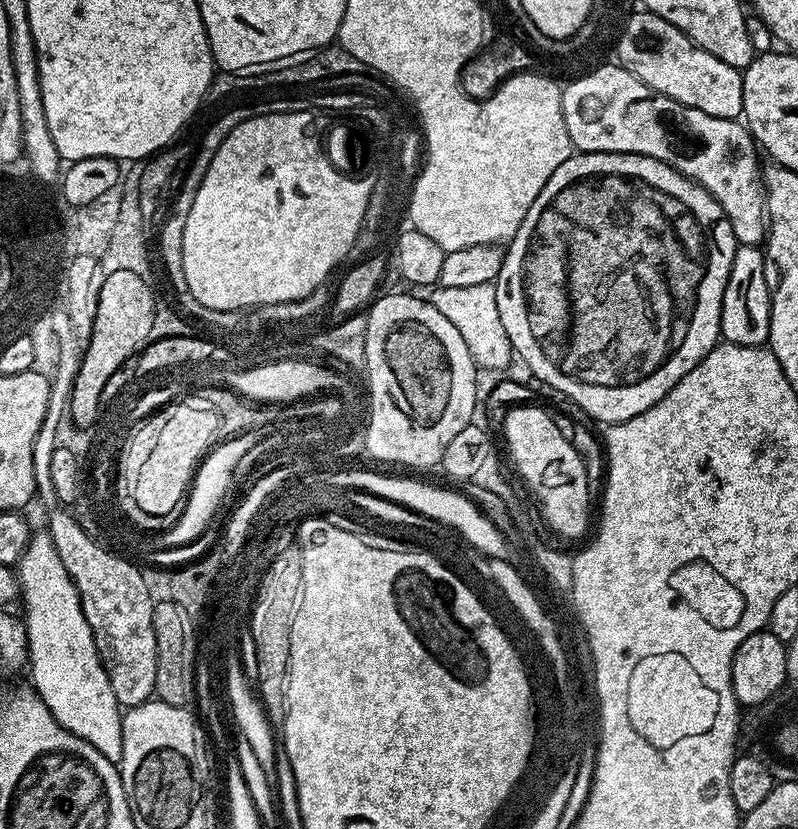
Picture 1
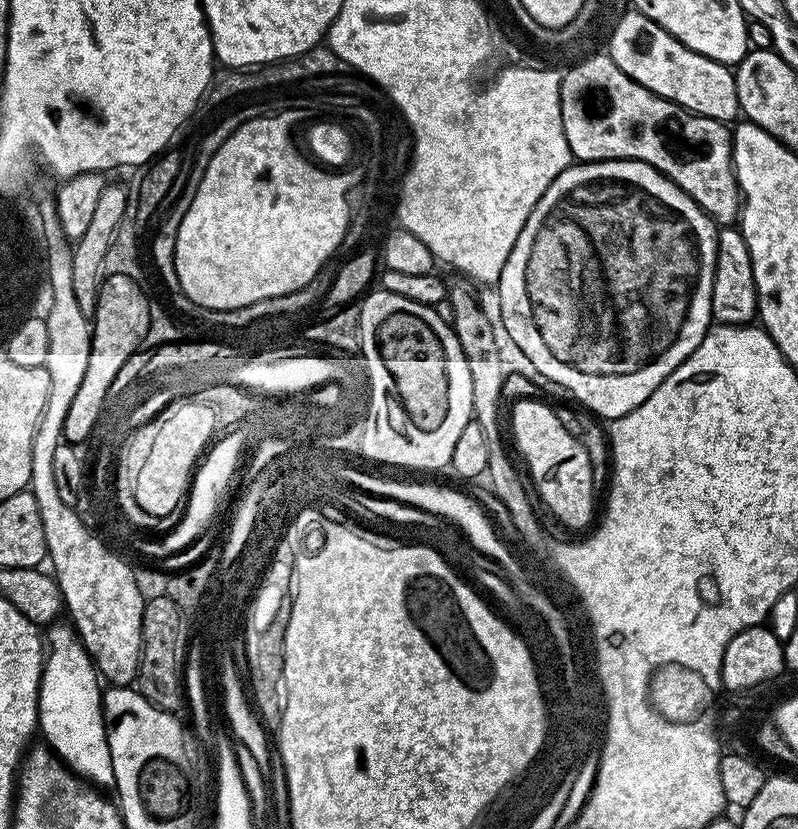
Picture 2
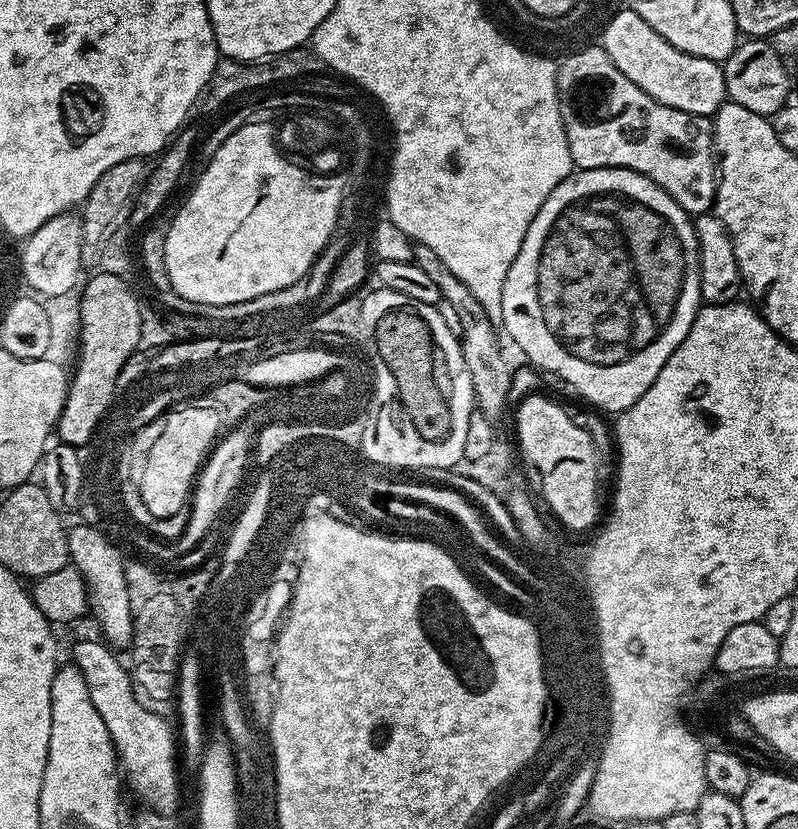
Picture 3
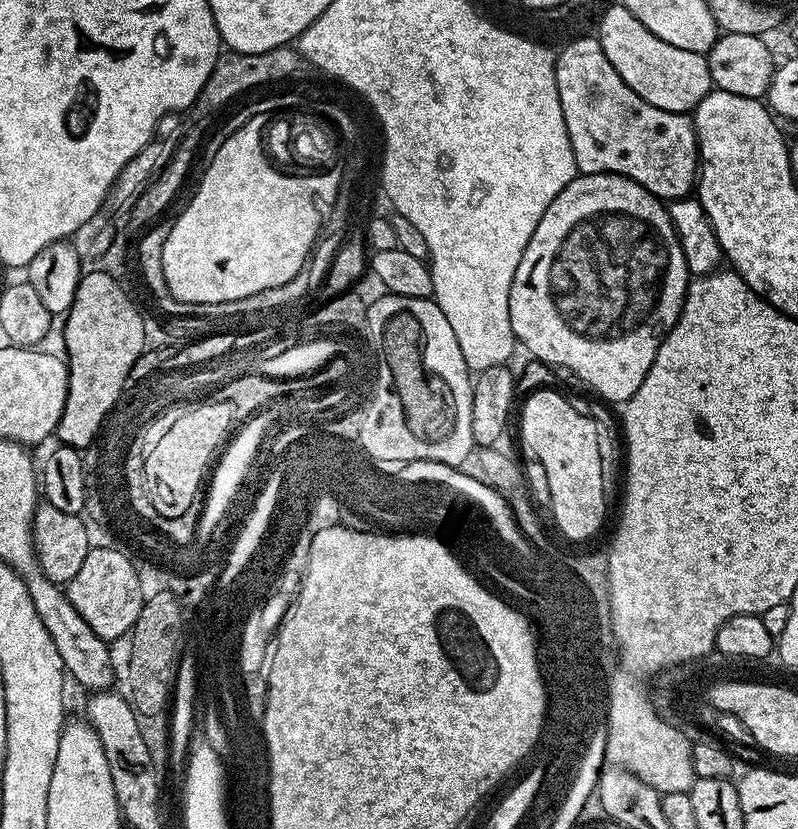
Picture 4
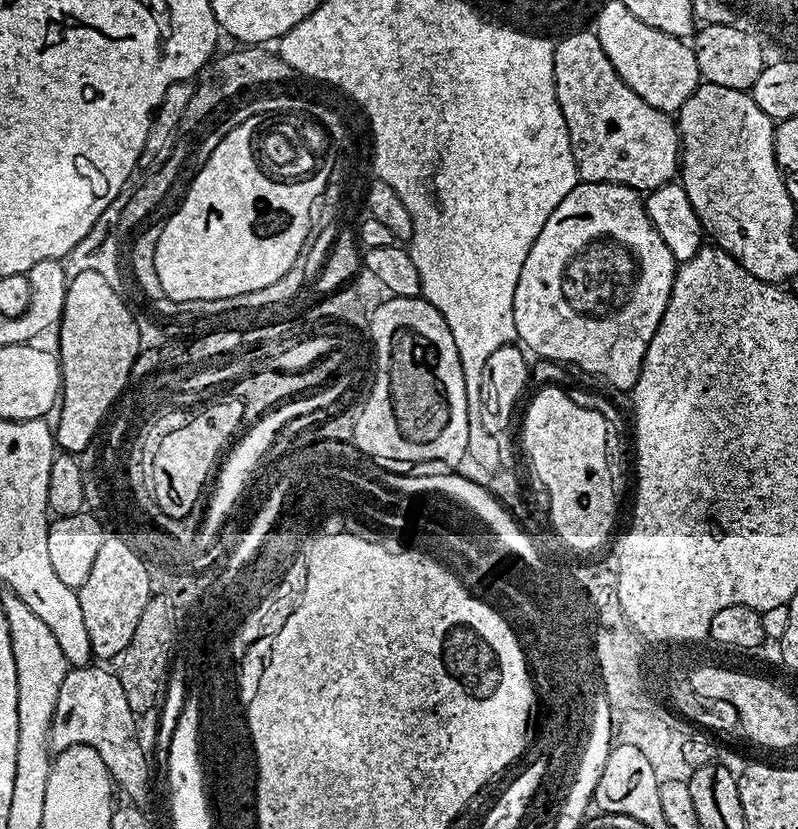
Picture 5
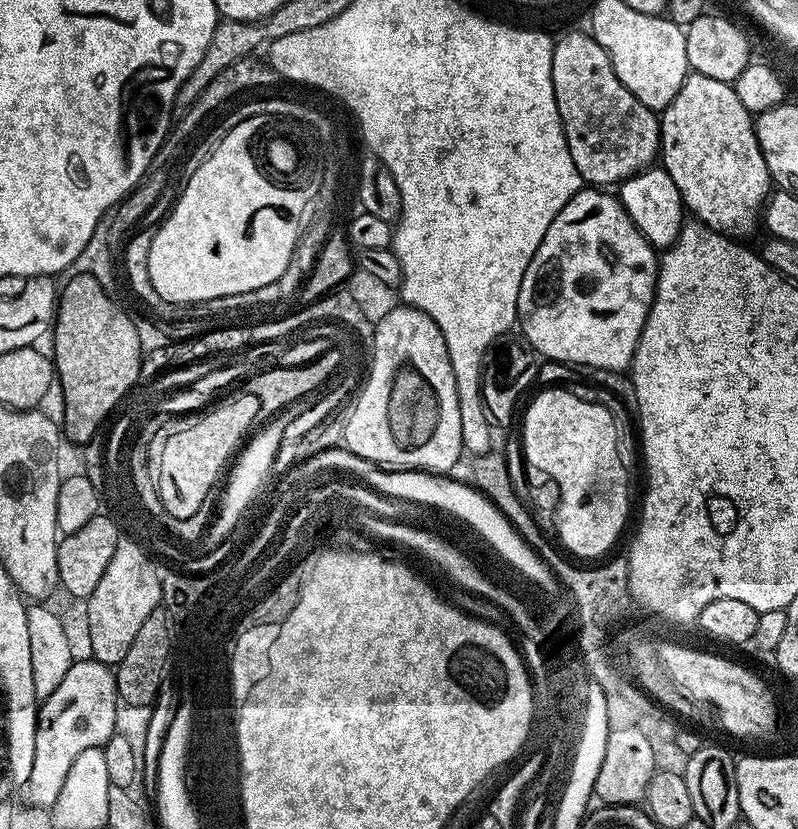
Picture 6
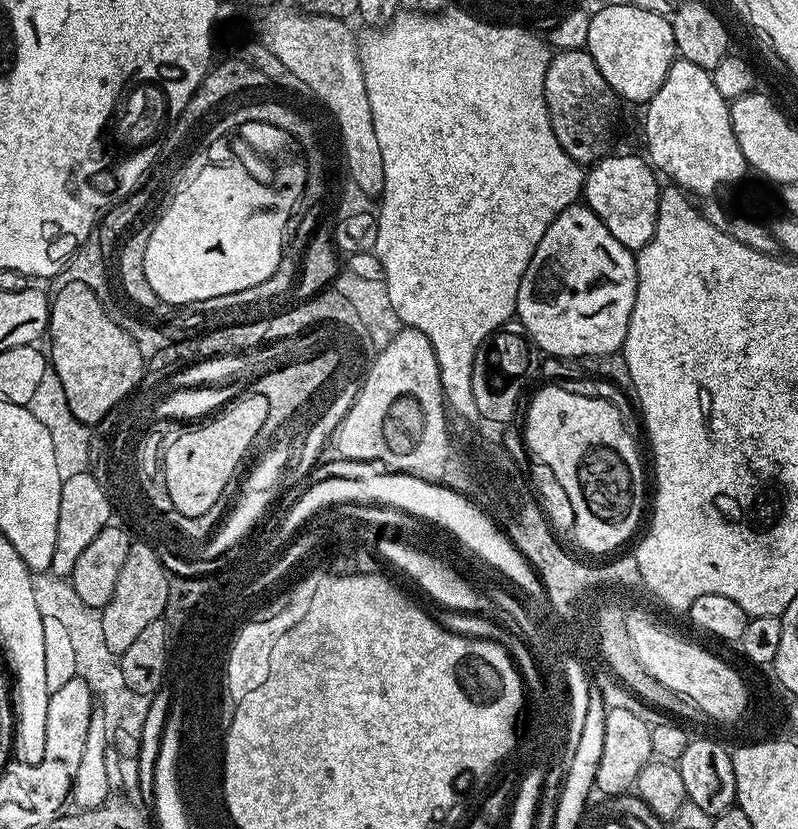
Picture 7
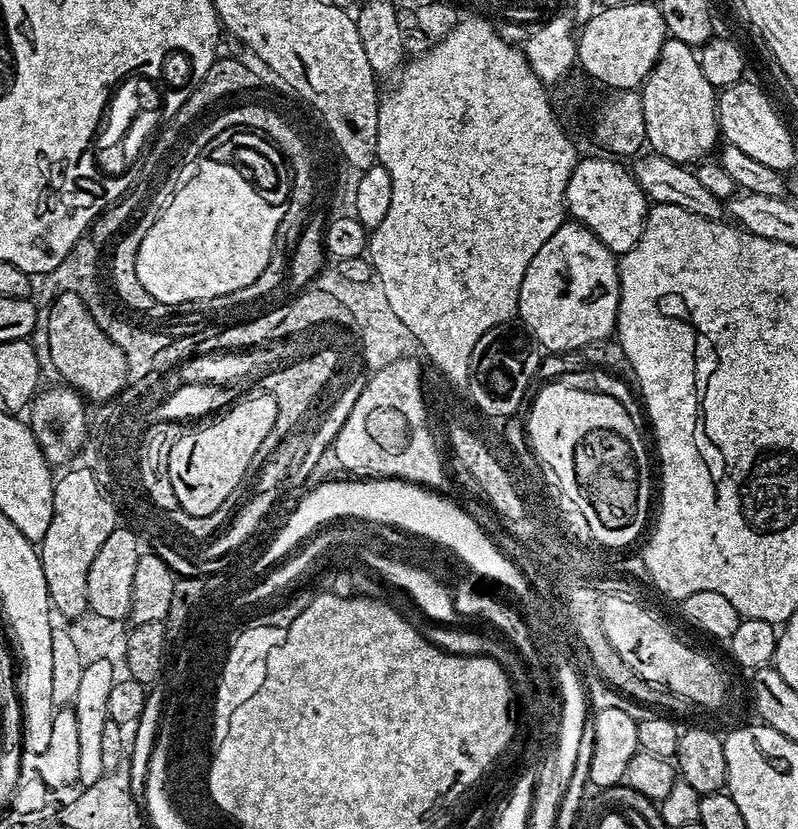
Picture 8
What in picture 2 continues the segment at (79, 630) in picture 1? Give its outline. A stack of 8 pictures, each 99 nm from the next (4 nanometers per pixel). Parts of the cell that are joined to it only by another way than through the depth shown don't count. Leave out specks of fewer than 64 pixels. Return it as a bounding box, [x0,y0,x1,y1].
[38,623,116,790]

